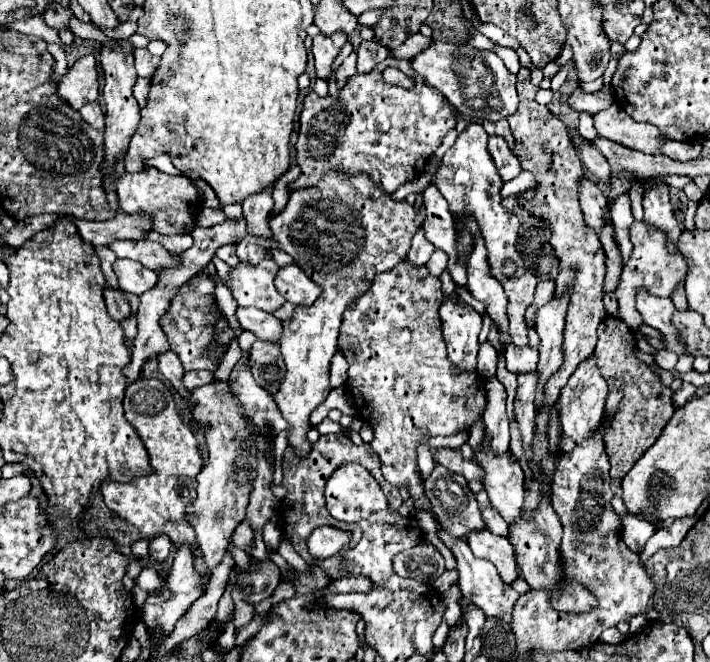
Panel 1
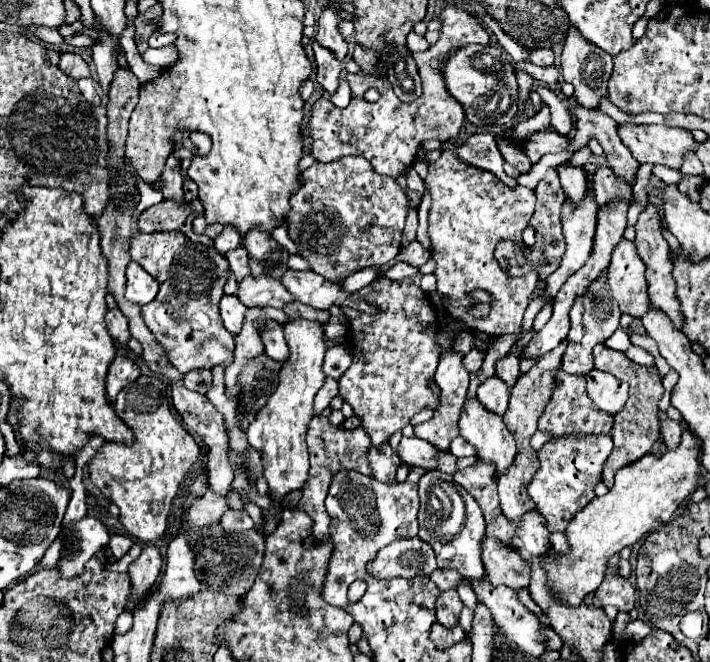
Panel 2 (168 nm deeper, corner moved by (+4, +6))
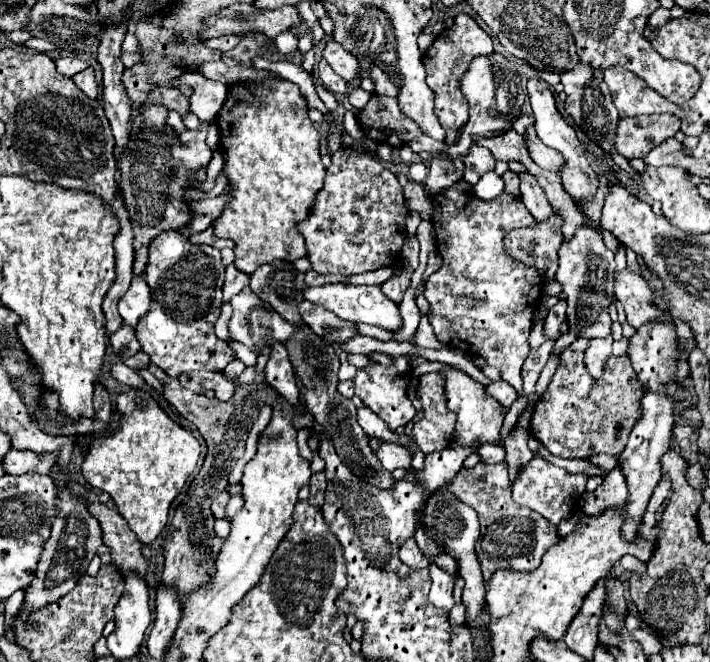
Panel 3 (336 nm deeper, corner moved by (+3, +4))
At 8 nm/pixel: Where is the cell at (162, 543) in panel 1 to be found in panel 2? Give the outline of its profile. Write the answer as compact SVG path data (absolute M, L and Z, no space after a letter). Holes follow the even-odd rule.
M144 546L142 554L136 562L130 564L130 578L132 578L132 592L136 594L138 602L144 598L144 594L154 586L156 578L162 570L162 554L156 546Z

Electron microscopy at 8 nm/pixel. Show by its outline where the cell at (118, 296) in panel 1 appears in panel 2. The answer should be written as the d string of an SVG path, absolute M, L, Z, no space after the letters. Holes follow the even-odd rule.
M118 308L106 312L106 326L108 326L108 330L110 330L114 340L126 344L126 340L130 336L130 332L128 332L128 318Z

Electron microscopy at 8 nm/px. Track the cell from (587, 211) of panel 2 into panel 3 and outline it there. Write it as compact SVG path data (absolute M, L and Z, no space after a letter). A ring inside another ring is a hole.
M529 78L527 80L527 96L529 96L529 104L533 108L533 116L535 116L535 130L537 130L537 136L543 140L543 144L555 148L557 152L561 152L563 156L563 168L561 168L561 180L563 180L563 186L567 190L567 194L571 194L575 200L591 200L595 190L597 190L597 174L591 170L589 166L589 160L577 140L577 134L575 130L563 120L563 116L559 114L557 106L555 106L555 98L553 98L553 92L551 92L551 86L543 80L537 80L537 78Z

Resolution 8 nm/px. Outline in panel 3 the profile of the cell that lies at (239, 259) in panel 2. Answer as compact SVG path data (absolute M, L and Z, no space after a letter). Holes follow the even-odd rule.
M233 264L227 266L227 272L225 272L225 284L223 284L223 302L229 302L231 296L235 296L235 294L237 294L239 290L243 290L247 284L249 284L247 274L239 272Z

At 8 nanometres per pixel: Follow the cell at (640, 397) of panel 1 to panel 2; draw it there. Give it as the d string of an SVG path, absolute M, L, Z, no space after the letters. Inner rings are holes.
M598 344L594 348L594 358L596 358L596 368L610 372L614 376L620 376L622 380L626 380L630 384L630 398L624 404L624 408L614 416L614 426L610 430L610 436L614 440L614 450L608 456L606 464L604 464L604 478L602 482L610 489L614 484L614 475L616 471L628 462L632 462L632 456L640 456L638 450L646 450L650 452L652 446L656 444L656 440L660 438L660 420L658 420L658 402L664 394L664 386L662 380L658 376L656 366L648 368L648 366L640 366L636 362L632 362L624 352L612 350L606 344Z

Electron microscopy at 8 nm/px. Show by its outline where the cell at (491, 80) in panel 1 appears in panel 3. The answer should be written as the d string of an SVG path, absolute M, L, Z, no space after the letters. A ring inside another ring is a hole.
M497 52L491 56L479 56L471 62L471 68L465 72L461 80L461 92L469 102L469 122L463 128L458 141L453 146L447 146L443 142L433 140L429 136L421 135L409 143L410 148L420 153L446 153L451 157L467 156L469 148L479 136L497 136L511 128L511 122L517 118L519 108L525 102L525 74L533 72L527 62L517 58L505 58Z

